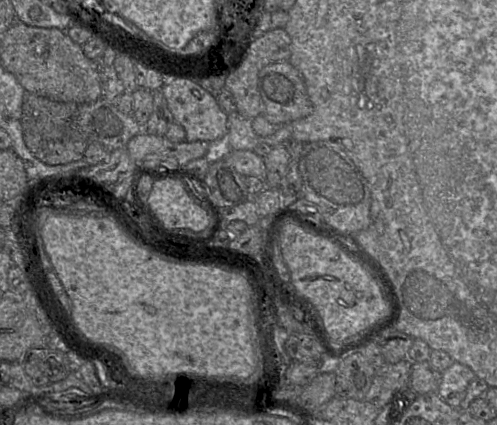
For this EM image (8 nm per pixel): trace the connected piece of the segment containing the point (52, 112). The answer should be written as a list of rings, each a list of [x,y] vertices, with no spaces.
[[[25,92],[21,125],[24,142],[30,152],[46,165],[68,164],[83,159],[89,139],[78,125],[78,104],[54,101]]]

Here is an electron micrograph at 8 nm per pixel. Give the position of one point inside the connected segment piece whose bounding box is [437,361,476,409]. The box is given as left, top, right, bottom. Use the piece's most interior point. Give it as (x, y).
(454, 381)

